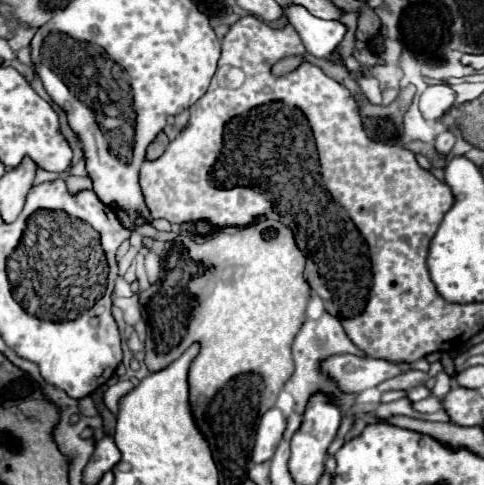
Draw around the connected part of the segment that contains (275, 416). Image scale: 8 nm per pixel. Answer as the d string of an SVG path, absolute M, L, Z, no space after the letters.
M269 408L263 414L263 420L259 422L257 428L257 438L255 438L255 448L253 448L253 462L265 462L271 460L275 454L275 448L287 428L287 418L279 408Z

